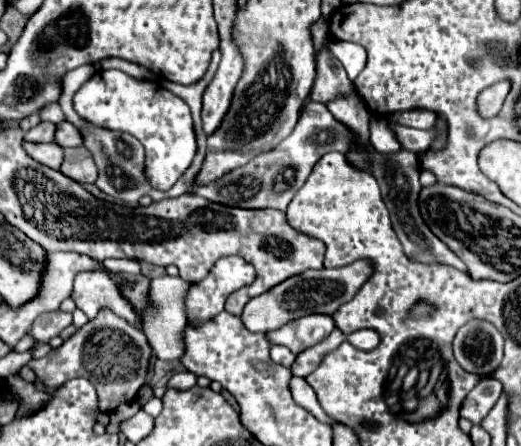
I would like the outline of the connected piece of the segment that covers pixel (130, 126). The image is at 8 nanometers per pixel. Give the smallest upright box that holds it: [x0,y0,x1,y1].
[74,70,198,191]

